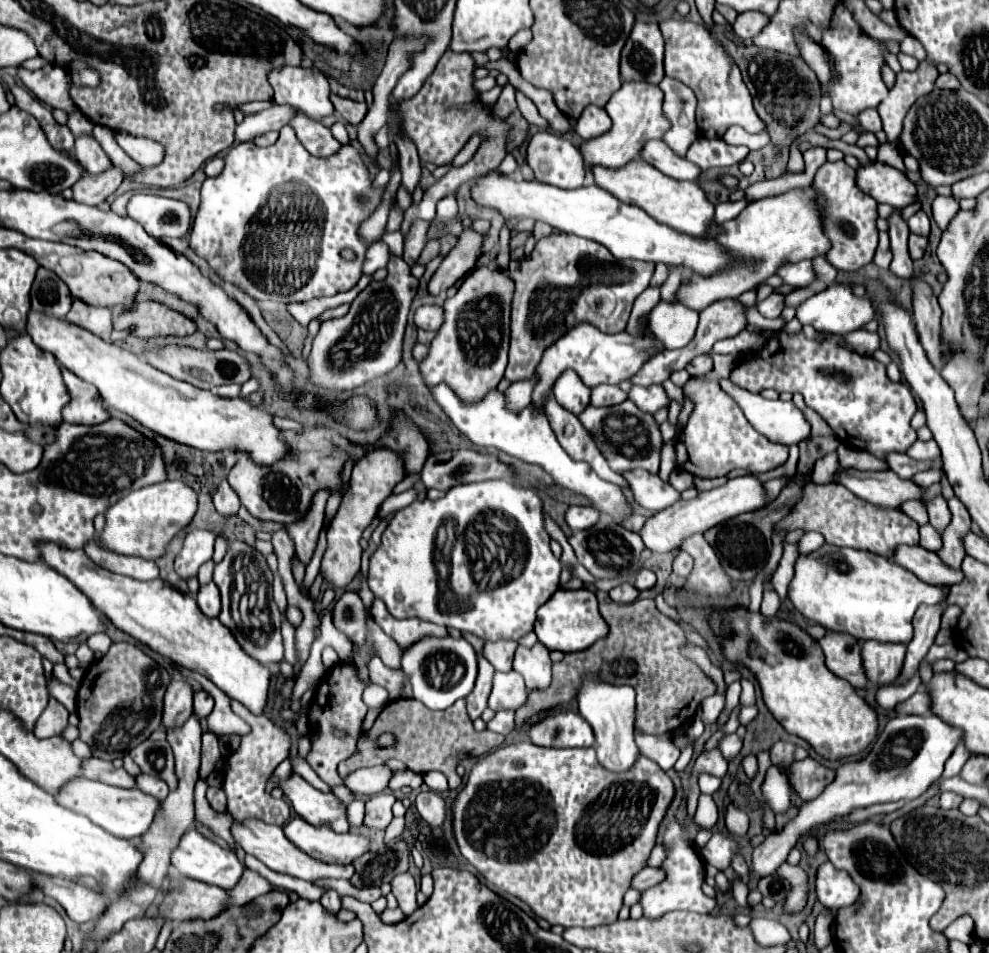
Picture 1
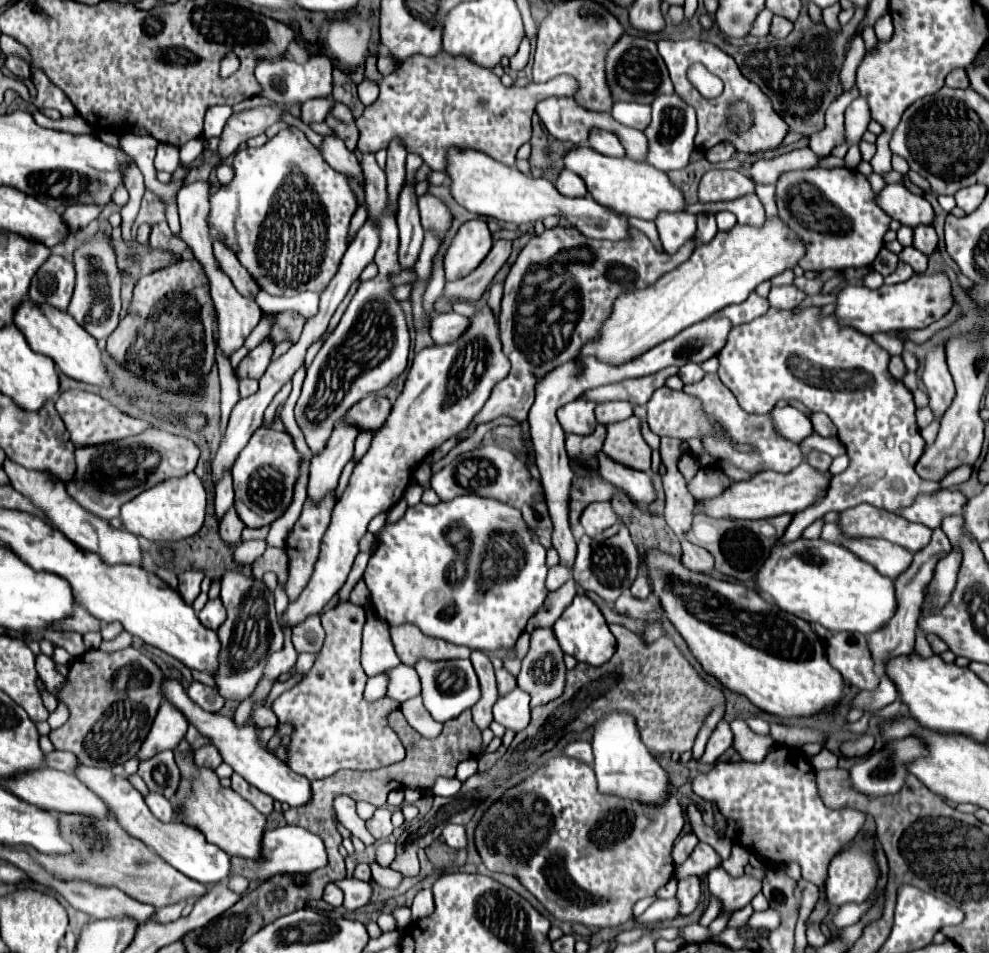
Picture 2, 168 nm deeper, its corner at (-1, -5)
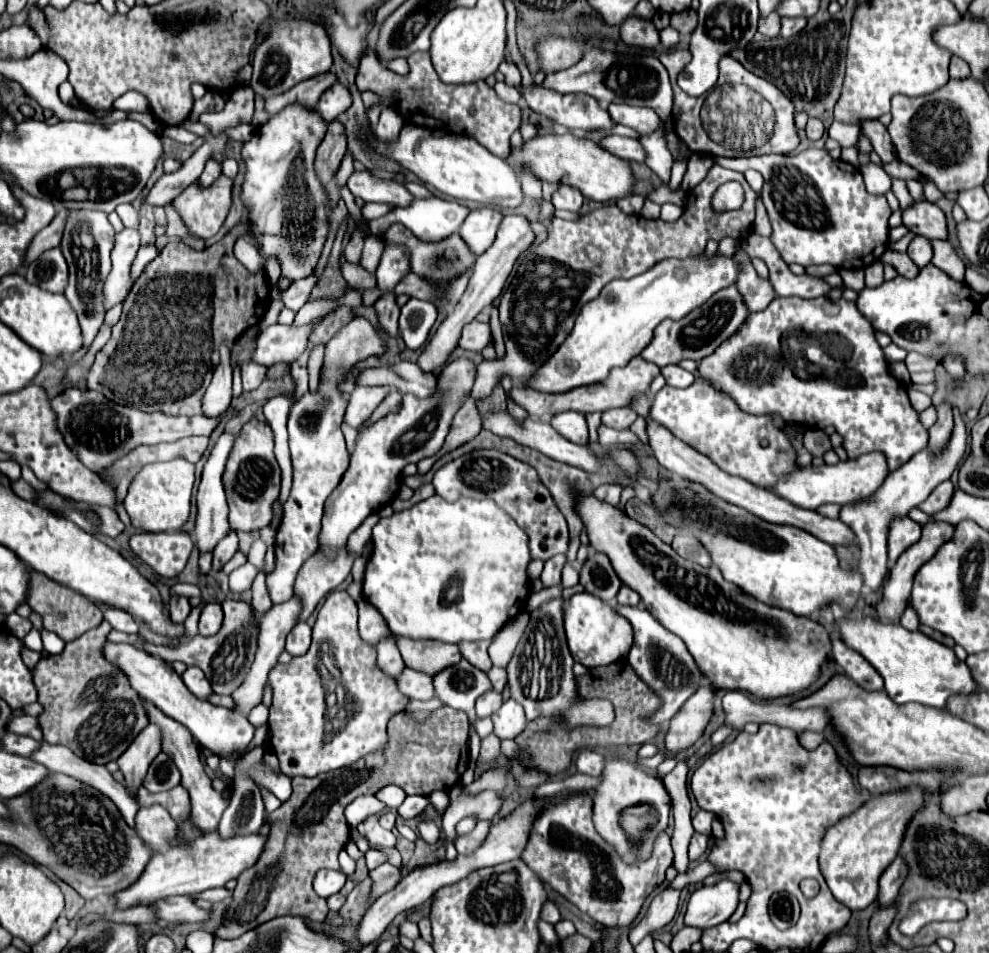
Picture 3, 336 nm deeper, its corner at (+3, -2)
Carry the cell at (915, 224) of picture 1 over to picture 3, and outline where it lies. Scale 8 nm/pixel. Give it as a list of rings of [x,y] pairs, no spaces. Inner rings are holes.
[[[917,235],[917,237],[909,243],[907,253],[911,255],[911,259],[913,259],[919,267],[929,265],[929,263],[931,263],[931,259],[933,259],[931,239],[927,239],[927,237],[923,237],[923,235]]]

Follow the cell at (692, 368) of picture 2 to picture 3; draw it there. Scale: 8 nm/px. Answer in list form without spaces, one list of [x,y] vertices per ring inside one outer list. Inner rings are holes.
[[[667,365],[661,369],[661,375],[667,379],[667,385],[671,387],[687,387],[693,383],[693,375],[679,365]]]

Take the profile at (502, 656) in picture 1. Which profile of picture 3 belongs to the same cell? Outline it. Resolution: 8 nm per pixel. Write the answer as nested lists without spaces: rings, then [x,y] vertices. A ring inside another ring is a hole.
[[[493,687],[487,691],[487,693],[483,693],[479,699],[477,699],[477,715],[493,715],[499,707],[501,707],[501,703],[503,703],[503,697],[501,697],[501,693],[499,691],[495,691]]]

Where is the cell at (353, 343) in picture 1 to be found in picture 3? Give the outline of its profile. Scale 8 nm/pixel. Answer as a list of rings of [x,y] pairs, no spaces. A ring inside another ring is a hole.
[[[353,317],[351,321],[347,321],[345,325],[341,325],[337,329],[337,333],[325,343],[325,361],[319,373],[319,387],[317,391],[307,391],[299,401],[295,401],[295,405],[291,407],[289,413],[289,449],[291,449],[291,459],[293,459],[293,487],[291,487],[291,495],[285,503],[285,513],[281,519],[281,525],[277,529],[277,537],[275,537],[275,557],[277,557],[277,565],[275,571],[271,575],[267,575],[267,587],[269,587],[269,595],[273,603],[283,603],[287,599],[293,597],[293,585],[295,585],[295,577],[301,569],[301,565],[317,551],[317,535],[319,535],[319,527],[321,527],[321,517],[323,517],[323,503],[325,499],[331,495],[331,491],[339,485],[345,469],[349,467],[349,453],[345,449],[345,439],[341,433],[341,421],[345,415],[345,409],[349,405],[349,399],[345,397],[341,385],[347,381],[349,369],[353,365],[357,365],[363,359],[369,359],[373,355],[383,355],[387,353],[387,341],[385,341],[385,333],[381,331],[381,327],[371,325],[369,319],[365,317]]]

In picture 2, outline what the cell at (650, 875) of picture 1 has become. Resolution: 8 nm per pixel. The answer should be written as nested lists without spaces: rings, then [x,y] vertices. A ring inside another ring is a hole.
[[[689,832],[689,834],[683,834],[677,842],[675,842],[675,848],[673,848],[673,860],[675,860],[675,866],[679,866],[685,858],[689,858],[689,854],[693,852],[693,848],[697,846],[697,836],[695,832]]]

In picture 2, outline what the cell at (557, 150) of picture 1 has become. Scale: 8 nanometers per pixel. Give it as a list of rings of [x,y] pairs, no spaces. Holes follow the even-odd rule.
[[[563,170],[559,174],[559,178],[555,182],[555,188],[567,198],[583,198],[583,196],[587,196],[587,188],[581,182],[581,178],[577,174],[573,174],[573,172],[567,172],[567,170]]]

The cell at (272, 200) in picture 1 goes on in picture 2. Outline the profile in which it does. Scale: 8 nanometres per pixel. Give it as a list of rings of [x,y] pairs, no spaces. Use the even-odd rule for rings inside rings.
[[[295,126],[281,130],[261,148],[245,148],[235,152],[233,170],[235,178],[211,196],[211,236],[219,238],[227,248],[231,248],[237,254],[239,262],[249,270],[259,288],[263,288],[265,292],[273,296],[295,296],[305,290],[323,292],[329,280],[335,276],[339,262],[347,250],[349,220],[357,210],[357,200],[351,192],[349,180],[343,178],[343,174],[335,172],[331,166],[327,166],[319,150]]]

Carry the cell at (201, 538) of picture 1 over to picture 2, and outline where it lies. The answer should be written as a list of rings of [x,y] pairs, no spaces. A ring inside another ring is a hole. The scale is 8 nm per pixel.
[[[183,572],[183,574],[179,574],[179,588],[177,588],[177,592],[183,598],[183,602],[187,602],[189,606],[193,604],[197,594],[201,592],[199,590],[201,580],[203,580],[203,572]]]

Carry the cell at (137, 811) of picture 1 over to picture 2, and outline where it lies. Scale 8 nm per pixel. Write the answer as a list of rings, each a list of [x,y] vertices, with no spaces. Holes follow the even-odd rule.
[[[45,766],[39,770],[31,770],[27,774],[19,774],[19,778],[15,778],[15,782],[3,782],[3,786],[7,786],[7,790],[11,790],[11,794],[15,794],[17,798],[23,798],[25,802],[37,804],[43,810],[79,812],[79,814],[89,814],[95,818],[105,818],[105,814],[109,814],[109,810],[105,808],[105,802],[99,796],[95,796],[77,778],[71,778],[69,772],[61,772],[55,768]]]

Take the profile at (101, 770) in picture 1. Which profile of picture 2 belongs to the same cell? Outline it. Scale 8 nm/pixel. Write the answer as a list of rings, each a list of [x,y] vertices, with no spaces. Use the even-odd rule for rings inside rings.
[[[53,750],[53,752],[45,754],[45,764],[47,764],[49,768],[69,772],[69,770],[73,770],[73,768],[79,764],[79,760],[77,760],[77,758],[75,758],[75,754],[71,754],[71,752]]]

